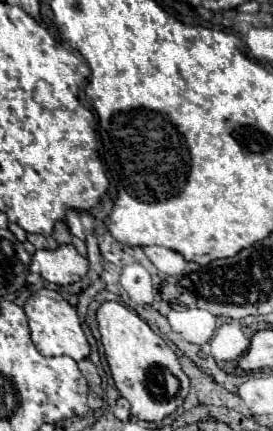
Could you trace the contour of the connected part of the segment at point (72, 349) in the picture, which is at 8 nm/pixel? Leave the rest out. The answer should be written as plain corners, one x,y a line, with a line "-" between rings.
41,289
41,291
33,293
25,303
25,313
29,317
31,341
41,355
45,355
45,357
67,355
75,361
87,359
91,355
91,345
83,333
81,319
77,315
75,307
69,305
61,293
57,293
53,289

